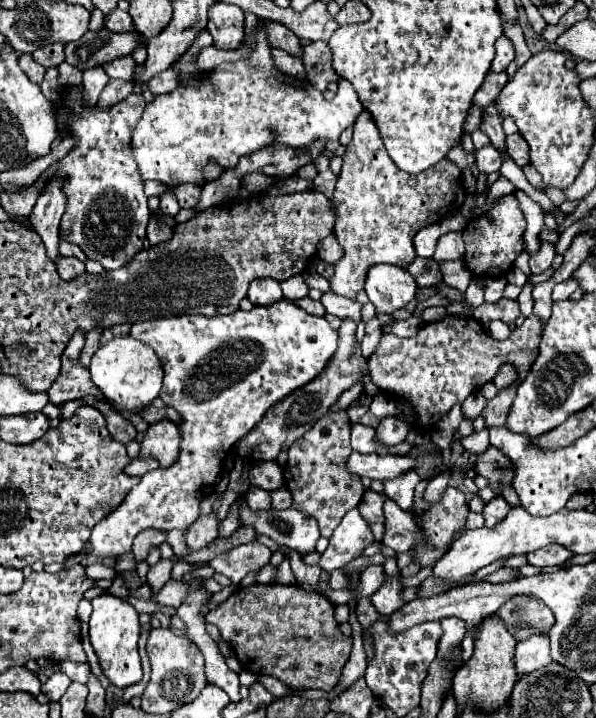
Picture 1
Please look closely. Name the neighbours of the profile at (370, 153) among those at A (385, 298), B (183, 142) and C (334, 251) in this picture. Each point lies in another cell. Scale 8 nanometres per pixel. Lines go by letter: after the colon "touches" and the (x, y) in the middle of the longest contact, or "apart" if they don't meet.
A: touches (381, 263)
B: touches (357, 117)
C: touches (339, 246)

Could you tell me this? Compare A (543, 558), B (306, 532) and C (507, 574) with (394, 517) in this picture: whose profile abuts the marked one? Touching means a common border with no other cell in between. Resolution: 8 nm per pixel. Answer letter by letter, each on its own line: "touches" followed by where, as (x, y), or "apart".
A: apart
B: apart
C: apart

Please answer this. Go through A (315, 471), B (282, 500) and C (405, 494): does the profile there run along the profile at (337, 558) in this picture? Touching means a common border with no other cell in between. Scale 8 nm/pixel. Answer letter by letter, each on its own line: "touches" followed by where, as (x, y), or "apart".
A: touches (341, 519)
B: apart
C: apart

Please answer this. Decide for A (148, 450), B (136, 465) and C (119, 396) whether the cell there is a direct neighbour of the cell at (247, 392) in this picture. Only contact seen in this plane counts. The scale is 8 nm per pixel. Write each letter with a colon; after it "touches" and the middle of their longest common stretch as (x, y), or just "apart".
A: touches (179, 450)
B: touches (148, 472)
C: touches (156, 357)

